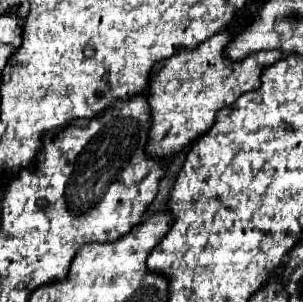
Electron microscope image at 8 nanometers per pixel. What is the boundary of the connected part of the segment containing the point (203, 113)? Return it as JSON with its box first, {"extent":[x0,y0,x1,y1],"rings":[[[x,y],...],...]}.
{"extent":[147,26,281,158],"rings":[[[233,26],[211,36],[193,50],[179,48],[173,58],[153,64],[147,92],[147,102],[153,110],[153,126],[149,126],[149,154],[157,154],[157,158],[173,158],[183,152],[187,144],[213,126],[215,114],[223,106],[233,104],[245,92],[257,90],[263,68],[281,58],[277,50],[271,50],[251,54],[241,62],[231,62],[223,52],[231,40],[231,34]]]}

